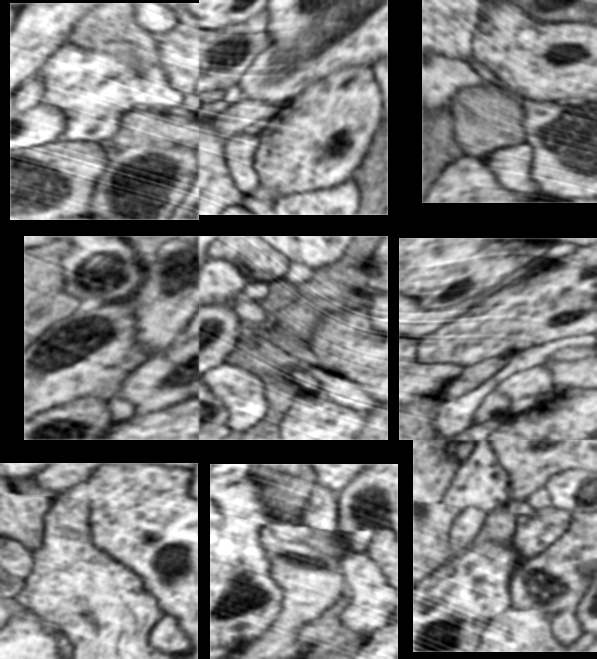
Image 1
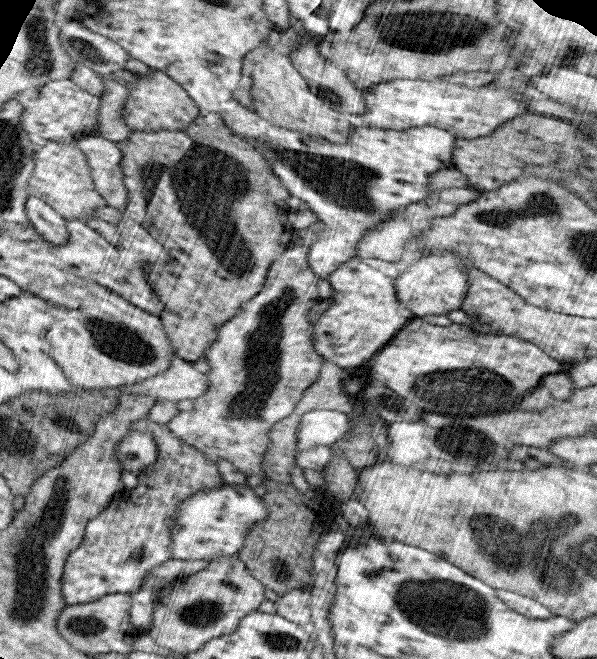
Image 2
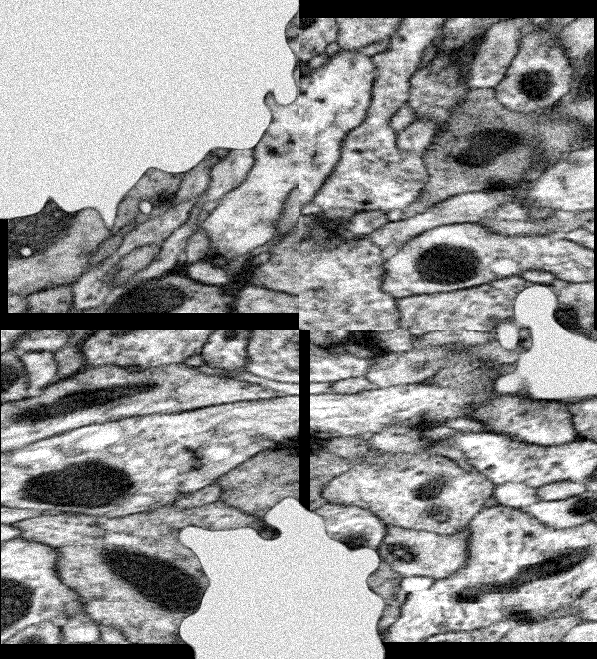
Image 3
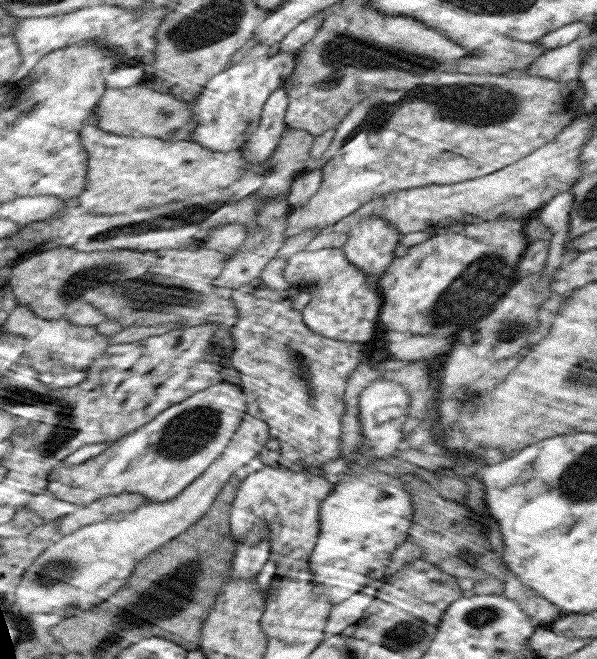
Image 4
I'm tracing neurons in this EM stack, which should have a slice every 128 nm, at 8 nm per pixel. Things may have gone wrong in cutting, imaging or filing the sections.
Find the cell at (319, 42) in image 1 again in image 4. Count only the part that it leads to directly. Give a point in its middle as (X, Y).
(294, 623)

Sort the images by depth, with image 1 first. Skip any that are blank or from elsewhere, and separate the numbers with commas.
1, 2, 4, 3

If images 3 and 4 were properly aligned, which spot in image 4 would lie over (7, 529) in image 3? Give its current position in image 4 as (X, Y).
(530, 51)

